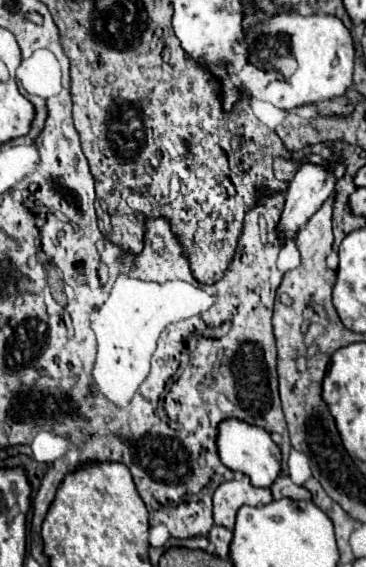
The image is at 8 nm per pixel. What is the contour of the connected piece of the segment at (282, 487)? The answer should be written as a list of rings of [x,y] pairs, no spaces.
[[[280,475],[274,485],[270,487],[274,499],[282,499],[282,497],[290,497],[290,499],[312,499],[312,493],[306,487],[300,487],[296,483],[292,483],[290,477]]]

